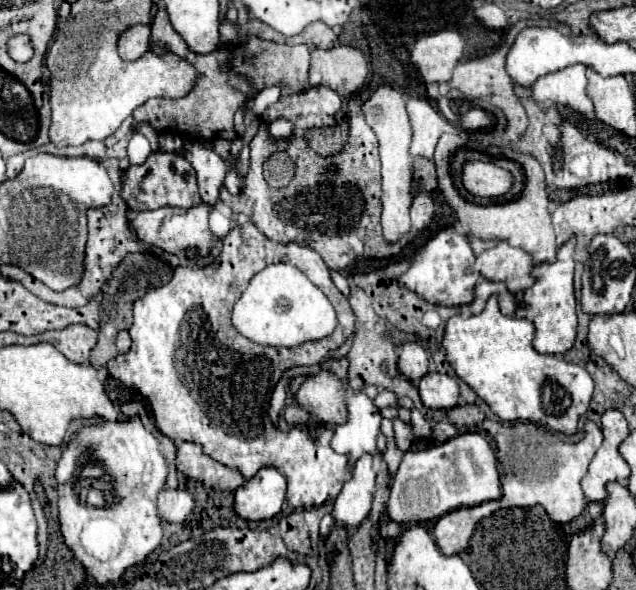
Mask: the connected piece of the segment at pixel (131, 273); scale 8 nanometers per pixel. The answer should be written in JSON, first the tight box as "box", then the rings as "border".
{"box":[91,252,171,368],"border":[[[135,252],[135,254],[127,254],[119,266],[115,268],[111,280],[107,282],[107,290],[103,292],[103,308],[101,308],[101,330],[99,330],[99,340],[95,344],[95,348],[91,350],[91,366],[93,368],[103,368],[111,358],[117,356],[117,348],[115,348],[115,336],[119,330],[129,330],[131,326],[131,310],[133,310],[133,302],[143,296],[153,284],[151,280],[157,280],[157,286],[161,286],[163,282],[167,282],[171,278],[171,270],[153,258],[151,254],[143,254],[143,252]]]}

